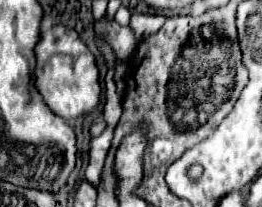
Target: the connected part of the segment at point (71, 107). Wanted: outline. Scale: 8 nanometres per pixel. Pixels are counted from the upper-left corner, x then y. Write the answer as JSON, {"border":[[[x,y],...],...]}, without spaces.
{"border":[[[58,25],[52,31],[42,31],[40,43],[36,47],[36,59],[38,59],[38,69],[34,71],[36,89],[56,115],[64,119],[86,117],[100,105],[102,87],[96,59],[74,29]]]}

